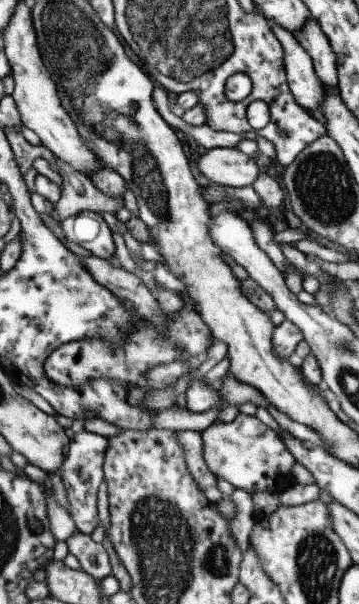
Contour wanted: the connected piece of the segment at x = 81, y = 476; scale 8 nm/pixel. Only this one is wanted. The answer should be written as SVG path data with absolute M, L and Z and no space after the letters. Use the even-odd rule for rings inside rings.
M88 432L74 434L68 440L66 457L58 467L59 476L68 502L67 513L72 518L75 527L83 534L90 534L96 529L97 488L102 483L102 462L109 441L101 435Z

